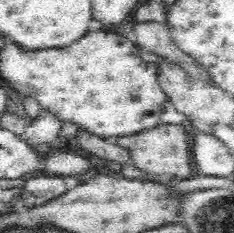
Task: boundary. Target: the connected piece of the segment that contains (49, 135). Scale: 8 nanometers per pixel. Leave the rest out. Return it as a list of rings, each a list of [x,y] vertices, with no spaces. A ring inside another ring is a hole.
[[[42,109],[36,119],[29,120],[22,137],[33,148],[40,144],[52,145],[54,141],[59,141],[60,129],[62,129],[60,116]]]

